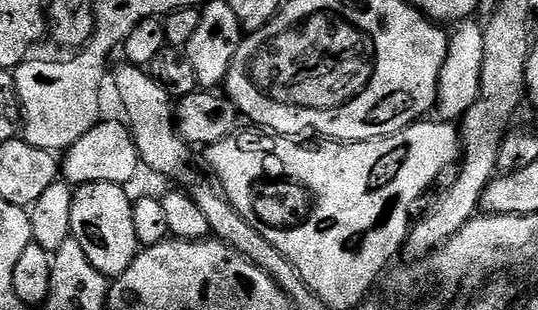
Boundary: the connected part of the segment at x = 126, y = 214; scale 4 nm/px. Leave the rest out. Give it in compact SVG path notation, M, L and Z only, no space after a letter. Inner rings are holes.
M93 182L84 184L74 190L72 200L72 224L70 225L70 237L73 245L84 252L86 265L96 268L98 274L105 274L107 279L116 280L140 253L140 247L136 240L136 228L132 224L132 208L134 202L126 195L127 191L116 184L107 182Z

